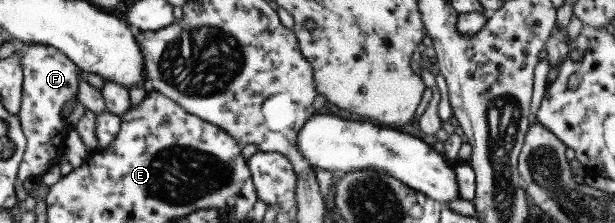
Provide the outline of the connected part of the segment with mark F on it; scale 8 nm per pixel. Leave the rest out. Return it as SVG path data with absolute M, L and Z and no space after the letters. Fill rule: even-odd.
M19 44L17 54L23 65L24 82L22 85L22 102L18 113L18 120L26 136L26 149L20 162L18 179L26 181L29 179L39 179L45 175L46 170L57 164L61 165L59 158L64 154L64 142L70 129L66 118L63 116L63 105L75 98L80 86L80 69L69 58L65 57L53 46L41 44Z

